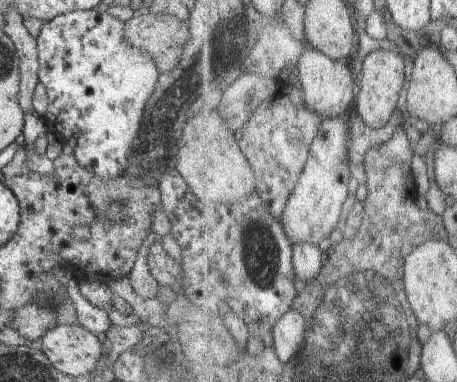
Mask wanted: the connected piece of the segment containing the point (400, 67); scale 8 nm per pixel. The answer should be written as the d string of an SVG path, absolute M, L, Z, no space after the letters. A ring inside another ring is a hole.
M380 49L373 51L364 60L364 71L360 79L360 91L355 110L361 110L360 114L364 120L375 129L386 128L398 110L401 92L407 84L407 60L403 57L402 52Z

